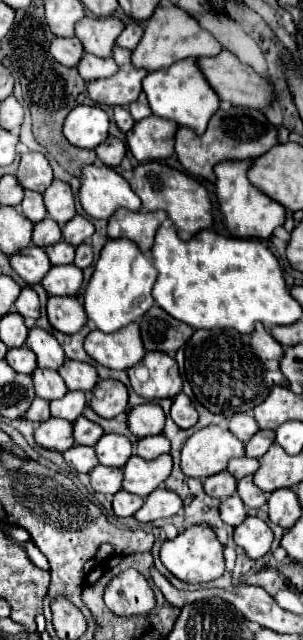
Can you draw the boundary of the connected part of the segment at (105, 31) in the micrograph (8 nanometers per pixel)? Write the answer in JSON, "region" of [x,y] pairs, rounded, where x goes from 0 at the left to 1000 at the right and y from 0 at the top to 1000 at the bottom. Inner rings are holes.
{"region":[[[277,25],[244,41],[251,59],[271,66],[277,78],[330,91],[356,91],[370,84],[370,72],[403,47],[409,47],[403,31],[310,25]]]}

